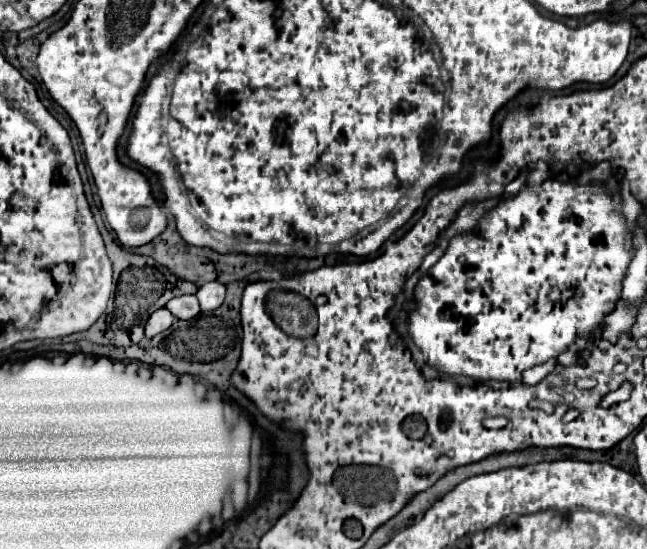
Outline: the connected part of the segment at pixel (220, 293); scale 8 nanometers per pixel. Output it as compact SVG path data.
M207 282L197 290L197 300L201 306L201 312L209 312L215 310L223 304L225 298L225 286L221 282Z

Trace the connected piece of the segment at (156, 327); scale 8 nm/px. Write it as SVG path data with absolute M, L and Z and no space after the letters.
M167 308L155 310L155 312L149 316L147 324L145 324L145 336L151 338L151 336L155 336L155 334L167 330L167 328L173 324L173 320L175 320L175 318L171 316L171 312L169 312Z

